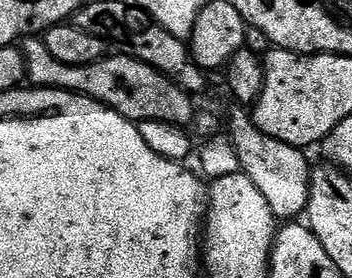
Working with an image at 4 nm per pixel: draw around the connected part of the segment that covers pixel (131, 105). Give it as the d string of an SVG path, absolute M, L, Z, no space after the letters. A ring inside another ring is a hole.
M41 37L26 38L23 54L25 74L33 87L53 87L56 91L73 91L77 95L86 95L136 124L150 119L188 128L194 122L194 96L190 92L182 89L178 83L172 83L163 72L155 70L151 65L140 63L126 55L113 53L100 59L98 63L82 67L63 65L63 61L55 61L55 57L47 53L47 45Z

